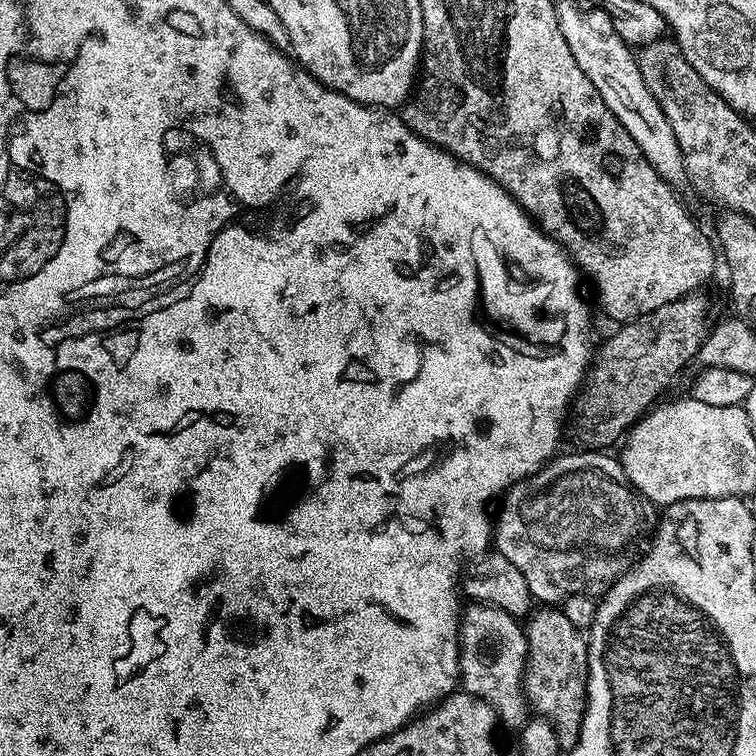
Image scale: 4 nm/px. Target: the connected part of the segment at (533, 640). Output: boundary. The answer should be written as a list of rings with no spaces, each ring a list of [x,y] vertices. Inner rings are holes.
[[[540,606],[535,609],[527,617],[526,631],[528,633],[528,661],[524,667],[524,697],[528,700],[529,709],[537,717],[544,717],[556,729],[557,742],[561,749],[567,750],[572,748],[578,742],[580,737],[580,727],[584,721],[584,711],[586,710],[586,702],[588,701],[588,642],[585,633],[581,629],[574,626],[574,622],[570,622],[570,618],[566,618],[566,614],[556,606]]]

